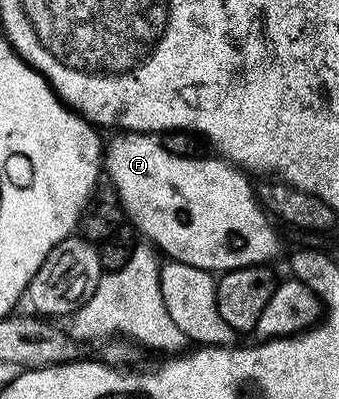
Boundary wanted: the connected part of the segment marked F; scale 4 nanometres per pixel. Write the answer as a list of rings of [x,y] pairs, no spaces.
[[[118,133],[104,147],[104,175],[109,186],[118,193],[125,218],[134,222],[134,227],[167,260],[196,265],[211,273],[238,270],[246,266],[273,264],[273,259],[282,251],[278,240],[279,228],[268,218],[258,201],[255,188],[234,164],[221,157],[214,159],[185,159],[173,155],[162,143],[157,143],[150,133]]]

